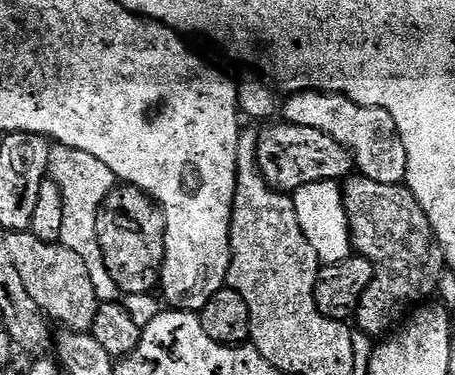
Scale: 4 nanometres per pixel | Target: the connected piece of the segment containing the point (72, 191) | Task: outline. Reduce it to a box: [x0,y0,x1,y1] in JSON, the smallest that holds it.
[49,144,123,303]

